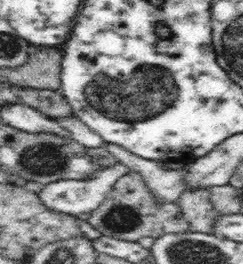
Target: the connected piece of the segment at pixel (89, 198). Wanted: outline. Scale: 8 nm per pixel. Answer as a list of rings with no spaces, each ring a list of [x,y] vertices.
[[[116,162],[100,166],[89,178],[82,181],[62,179],[46,185],[39,193],[39,199],[48,210],[77,217],[91,213],[107,200],[113,186],[131,169]]]

